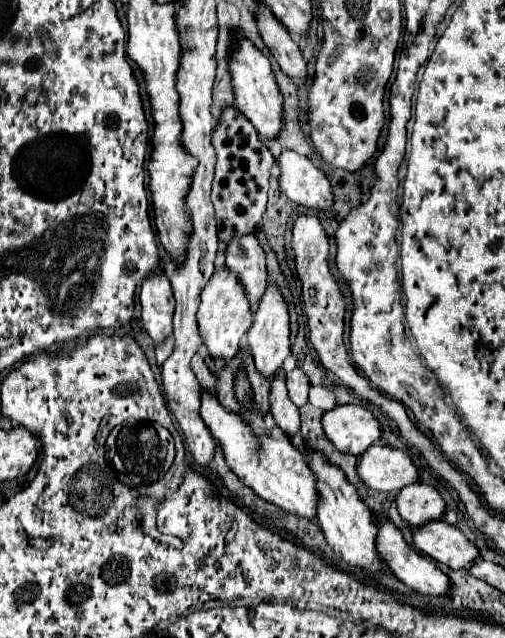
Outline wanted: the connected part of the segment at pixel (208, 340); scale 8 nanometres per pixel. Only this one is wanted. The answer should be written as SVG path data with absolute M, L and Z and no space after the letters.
M227 269L215 271L211 281L205 285L205 289L201 293L201 305L197 311L197 323L199 323L199 333L203 337L207 355L215 361L217 359L221 359L225 363L233 361L239 351L245 331L251 327L251 309L245 299L243 287L239 285L237 277L231 271L227 271Z

